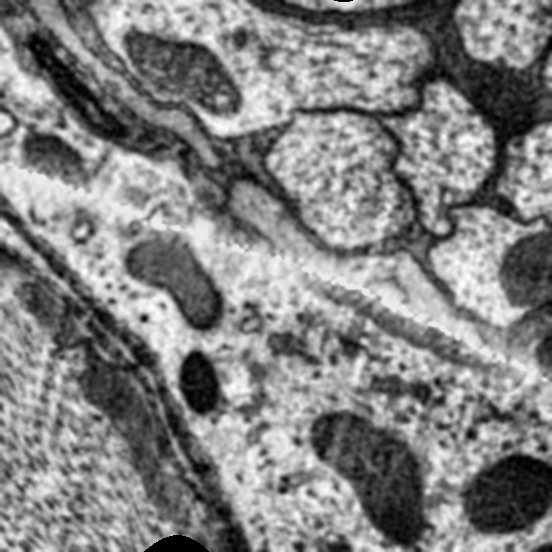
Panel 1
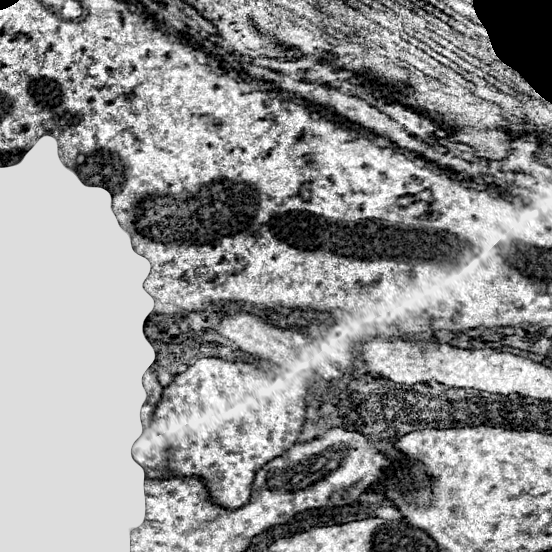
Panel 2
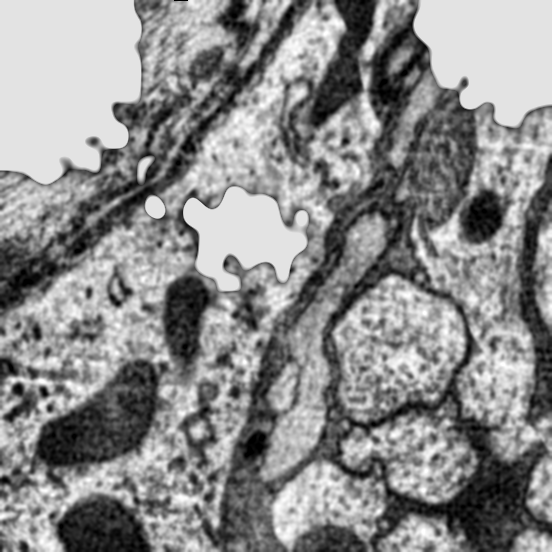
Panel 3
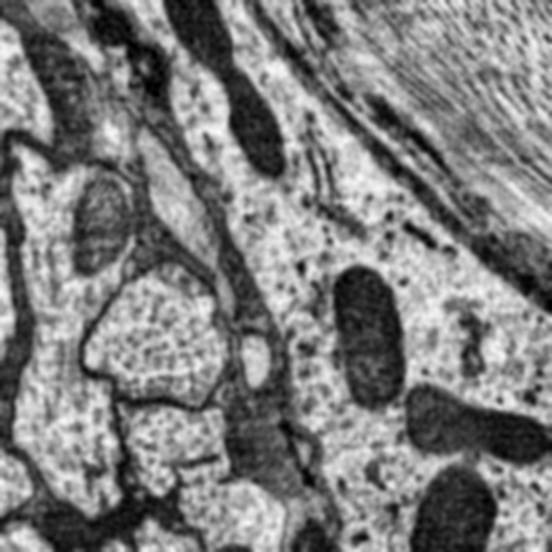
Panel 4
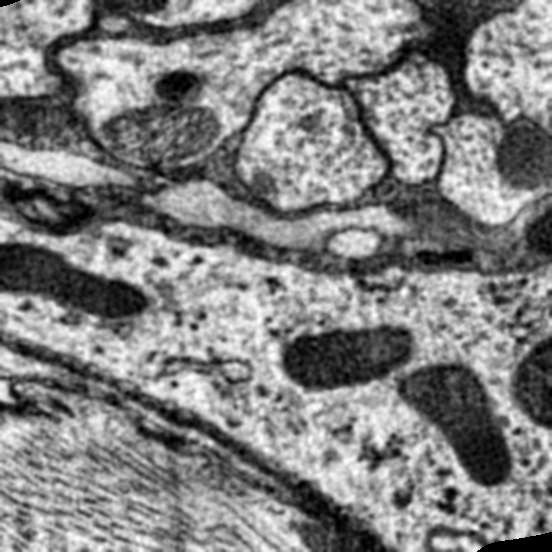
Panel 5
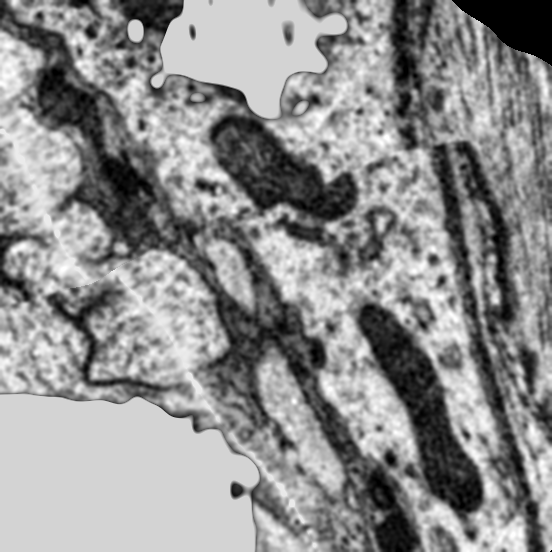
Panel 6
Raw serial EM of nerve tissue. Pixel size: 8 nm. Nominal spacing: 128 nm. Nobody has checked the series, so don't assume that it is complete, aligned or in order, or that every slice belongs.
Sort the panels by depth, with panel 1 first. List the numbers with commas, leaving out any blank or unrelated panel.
1, 3, 5, 4, 6, 2

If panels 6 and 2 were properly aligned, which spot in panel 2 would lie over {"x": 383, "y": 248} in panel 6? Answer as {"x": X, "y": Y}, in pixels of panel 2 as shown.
{"x": 313, "y": 190}

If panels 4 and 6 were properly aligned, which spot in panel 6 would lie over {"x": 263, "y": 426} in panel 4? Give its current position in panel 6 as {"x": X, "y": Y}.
{"x": 139, "y": 208}

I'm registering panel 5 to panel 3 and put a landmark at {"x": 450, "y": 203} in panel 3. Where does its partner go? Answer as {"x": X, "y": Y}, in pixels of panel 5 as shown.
{"x": 168, "y": 119}

